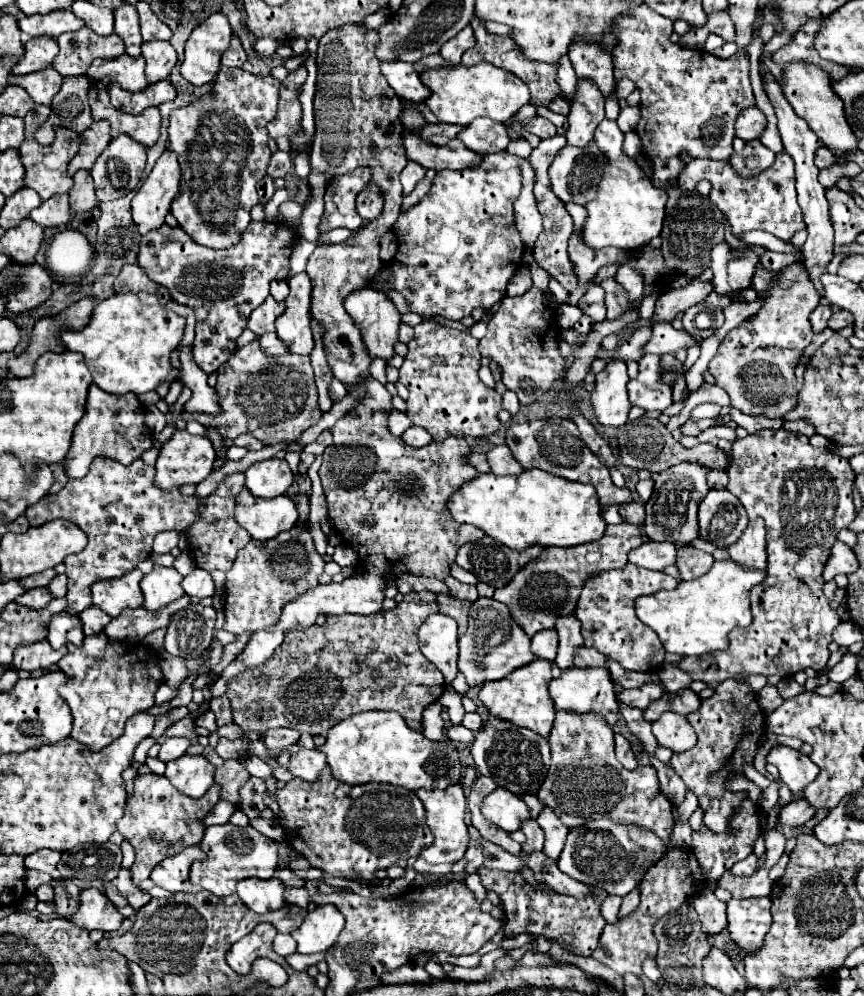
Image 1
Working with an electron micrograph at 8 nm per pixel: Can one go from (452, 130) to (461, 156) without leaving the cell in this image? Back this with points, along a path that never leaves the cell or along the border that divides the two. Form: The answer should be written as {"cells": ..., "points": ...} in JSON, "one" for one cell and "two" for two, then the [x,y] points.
{"cells":"two","points":[[413,130],[422,135],[423,139],[429,140],[432,144],[437,144],[438,146],[445,146],[450,140],[458,137]]}

